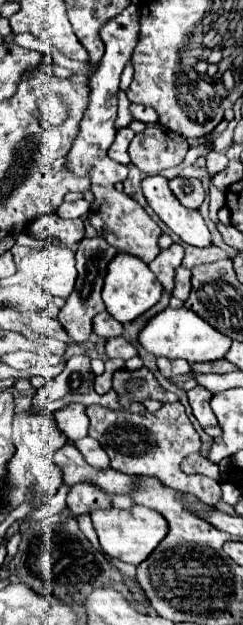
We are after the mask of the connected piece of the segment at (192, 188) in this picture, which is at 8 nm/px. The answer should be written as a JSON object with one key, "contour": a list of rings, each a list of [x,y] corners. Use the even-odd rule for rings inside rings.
{"contour":[[[175,177],[169,181],[169,187],[175,193],[175,197],[181,201],[181,205],[185,205],[189,209],[199,209],[199,205],[205,199],[205,191],[203,191],[199,179]]]}

